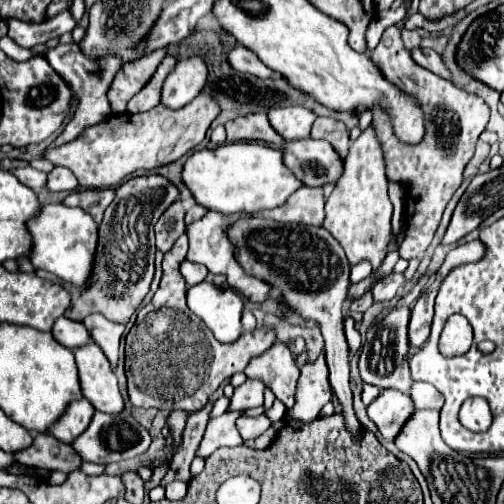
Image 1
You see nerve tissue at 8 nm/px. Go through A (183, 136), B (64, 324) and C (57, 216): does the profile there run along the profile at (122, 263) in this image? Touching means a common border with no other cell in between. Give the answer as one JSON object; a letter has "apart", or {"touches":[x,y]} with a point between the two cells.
{"A":{"touches":[124,180]},"B":{"touches":[72,319]},"C":{"touches":[94,263]}}

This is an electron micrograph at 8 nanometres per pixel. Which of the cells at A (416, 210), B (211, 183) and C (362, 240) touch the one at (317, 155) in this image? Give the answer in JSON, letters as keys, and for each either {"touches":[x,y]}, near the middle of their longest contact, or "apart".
{"A":"apart","B":{"touches":[291,169]},"C":{"touches":[343,171]}}

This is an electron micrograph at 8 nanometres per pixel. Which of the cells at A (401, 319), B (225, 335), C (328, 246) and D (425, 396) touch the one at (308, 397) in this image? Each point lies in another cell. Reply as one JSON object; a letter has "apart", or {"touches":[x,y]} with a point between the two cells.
{"A":"apart","B":"apart","C":{"touches":[328,374]},"D":"apart"}

